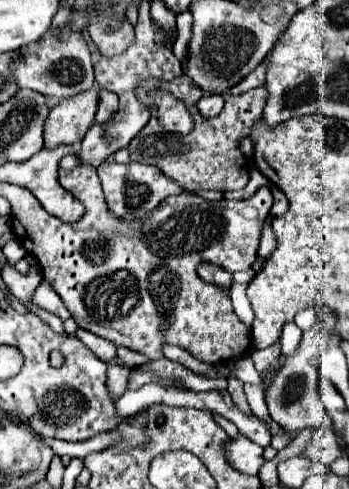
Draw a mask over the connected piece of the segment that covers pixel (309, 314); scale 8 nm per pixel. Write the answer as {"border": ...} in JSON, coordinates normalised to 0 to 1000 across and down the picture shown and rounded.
{"border":[[[871,630],[871,634],[860,634],[854,646],[842,650],[842,658],[848,658],[848,667],[865,671],[865,675],[894,671],[894,667],[905,663],[905,634],[900,634],[900,630]]]}

